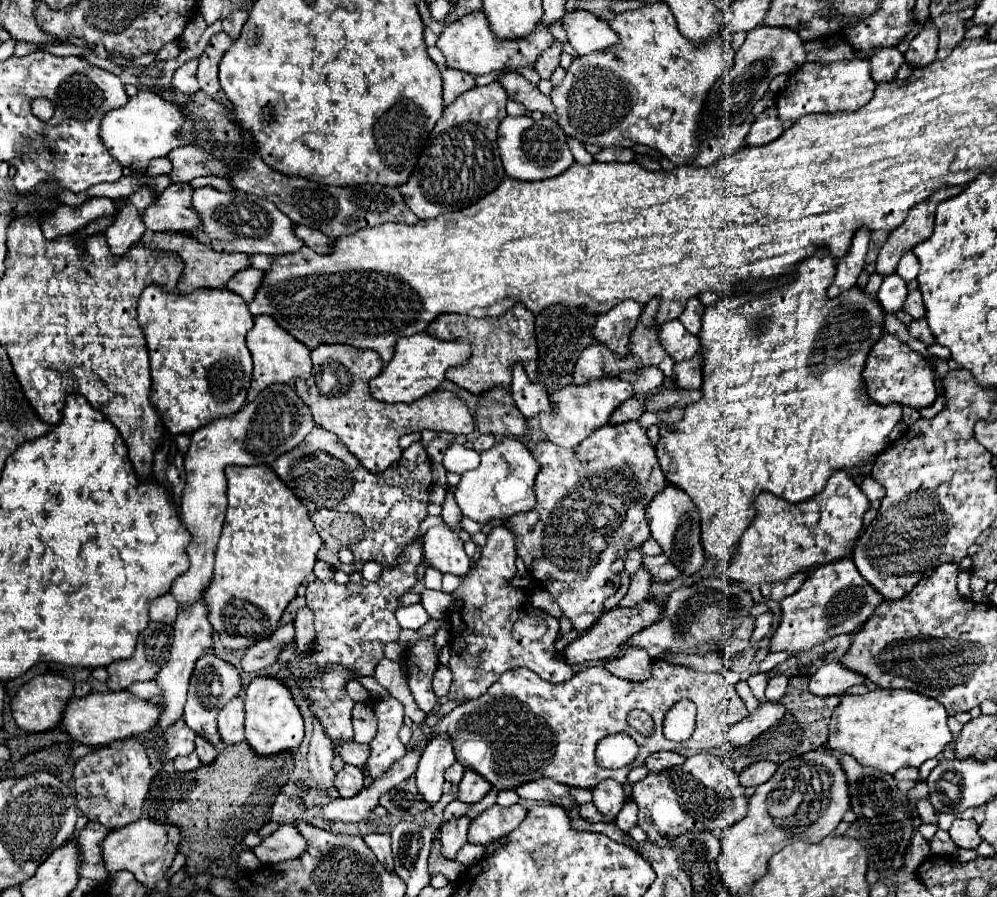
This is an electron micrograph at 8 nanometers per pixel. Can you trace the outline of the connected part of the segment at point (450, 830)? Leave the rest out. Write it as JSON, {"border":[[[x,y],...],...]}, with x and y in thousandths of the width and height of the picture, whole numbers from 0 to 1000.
{"border":[[[468,910],[452,914],[442,923],[442,954],[446,959],[456,959],[458,950],[468,941],[468,923],[470,914]]]}

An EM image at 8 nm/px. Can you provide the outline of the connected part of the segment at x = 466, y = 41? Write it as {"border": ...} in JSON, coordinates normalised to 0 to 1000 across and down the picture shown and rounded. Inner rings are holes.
{"border":[[[472,13],[464,18],[462,22],[452,25],[450,29],[444,31],[442,40],[438,42],[438,54],[444,58],[448,76],[456,76],[462,80],[470,80],[476,85],[490,82],[494,78],[503,78],[507,74],[535,74],[537,67],[545,56],[549,56],[555,47],[555,40],[549,29],[541,27],[539,33],[525,42],[525,45],[496,45],[496,40],[490,33],[488,20],[484,13]]]}

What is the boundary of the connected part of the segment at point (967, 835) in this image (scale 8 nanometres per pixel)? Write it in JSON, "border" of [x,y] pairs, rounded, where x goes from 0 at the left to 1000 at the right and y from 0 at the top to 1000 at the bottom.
{"border":[[[960,912],[956,916],[956,921],[952,923],[952,932],[962,945],[980,945],[984,941],[984,932],[980,930],[980,916],[978,914]]]}

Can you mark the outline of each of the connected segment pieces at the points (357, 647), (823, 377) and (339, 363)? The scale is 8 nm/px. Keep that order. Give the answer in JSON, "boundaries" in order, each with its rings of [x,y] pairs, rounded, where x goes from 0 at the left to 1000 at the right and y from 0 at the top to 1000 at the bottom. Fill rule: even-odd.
{"boundaries":[[[[416,600],[414,606],[406,611],[400,620],[400,631],[384,635],[380,649],[360,649],[360,651],[338,651],[314,647],[308,651],[308,676],[316,685],[316,713],[314,727],[310,731],[298,729],[298,720],[288,718],[294,727],[294,736],[288,738],[290,749],[296,754],[296,760],[308,771],[310,792],[324,809],[326,818],[332,823],[332,829],[354,825],[352,792],[356,783],[348,776],[348,760],[356,754],[374,754],[376,742],[384,734],[388,716],[400,711],[400,693],[396,691],[396,680],[400,678],[400,667],[406,660],[412,660],[414,647],[418,647],[418,631],[424,622],[424,606]]],[[[819,281],[817,285],[809,288],[807,292],[803,292],[799,297],[799,308],[795,308],[795,312],[785,314],[783,321],[775,321],[773,326],[767,326],[763,330],[731,330],[723,337],[717,337],[715,341],[707,343],[707,352],[705,352],[705,366],[701,372],[705,397],[707,397],[707,408],[705,408],[705,444],[697,450],[691,450],[687,455],[687,466],[677,473],[679,482],[669,482],[671,475],[663,473],[663,491],[659,495],[659,511],[663,517],[663,524],[669,533],[671,540],[679,542],[681,546],[689,548],[695,557],[695,562],[701,569],[703,575],[703,606],[705,613],[723,627],[731,627],[735,624],[735,620],[739,618],[739,609],[741,602],[747,593],[747,589],[753,584],[755,575],[757,575],[757,566],[755,566],[755,557],[763,551],[763,548],[773,548],[779,551],[781,555],[789,557],[789,560],[803,560],[803,557],[811,557],[815,553],[819,553],[819,548],[823,548],[831,535],[831,531],[840,524],[852,526],[856,531],[866,531],[866,517],[878,513],[878,508],[882,508],[890,497],[892,497],[892,482],[896,479],[896,475],[904,468],[904,453],[902,450],[892,450],[892,453],[884,453],[872,446],[870,439],[866,439],[866,435],[862,433],[866,428],[866,410],[868,410],[868,399],[872,395],[872,390],[876,388],[876,384],[886,375],[886,343],[872,332],[866,323],[862,323],[860,319],[846,326],[840,332],[829,332],[829,321],[836,314],[836,285],[831,281]]],[[[322,384],[316,390],[312,390],[312,399],[314,399],[314,417],[310,424],[296,426],[298,441],[302,441],[302,446],[306,446],[306,450],[310,453],[314,468],[320,475],[324,475],[326,479],[338,484],[340,491],[348,497],[348,502],[354,504],[354,508],[364,517],[364,522],[368,522],[374,528],[386,526],[394,515],[402,513],[400,488],[406,484],[424,482],[424,479],[446,479],[446,482],[468,486],[476,479],[476,468],[474,468],[472,459],[454,437],[436,435],[430,441],[424,441],[424,446],[418,446],[416,450],[382,450],[382,448],[374,446],[370,439],[370,424],[376,421],[385,408],[382,399],[378,397],[378,392],[374,392],[374,390],[362,392],[352,386],[346,388],[340,384]]]]}

